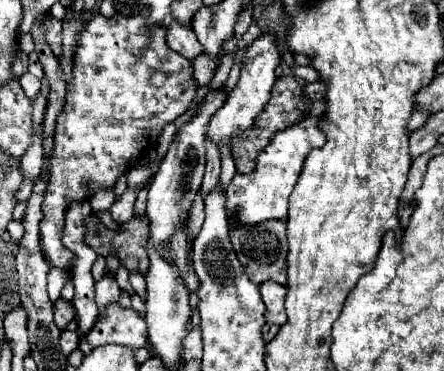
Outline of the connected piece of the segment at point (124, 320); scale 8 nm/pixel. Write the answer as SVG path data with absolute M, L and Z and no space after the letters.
M119 304L105 306L99 314L97 322L83 336L91 346L101 344L123 344L133 348L143 348L147 344L147 328L145 318L133 308L123 308Z

